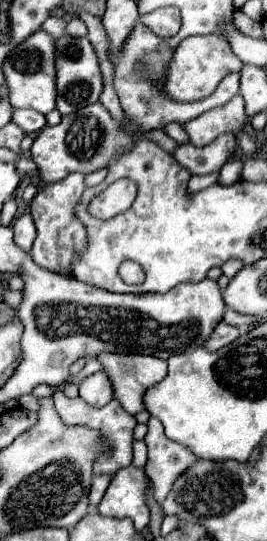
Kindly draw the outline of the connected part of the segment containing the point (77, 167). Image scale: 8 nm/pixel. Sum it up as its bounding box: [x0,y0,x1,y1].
[32,103,134,183]

